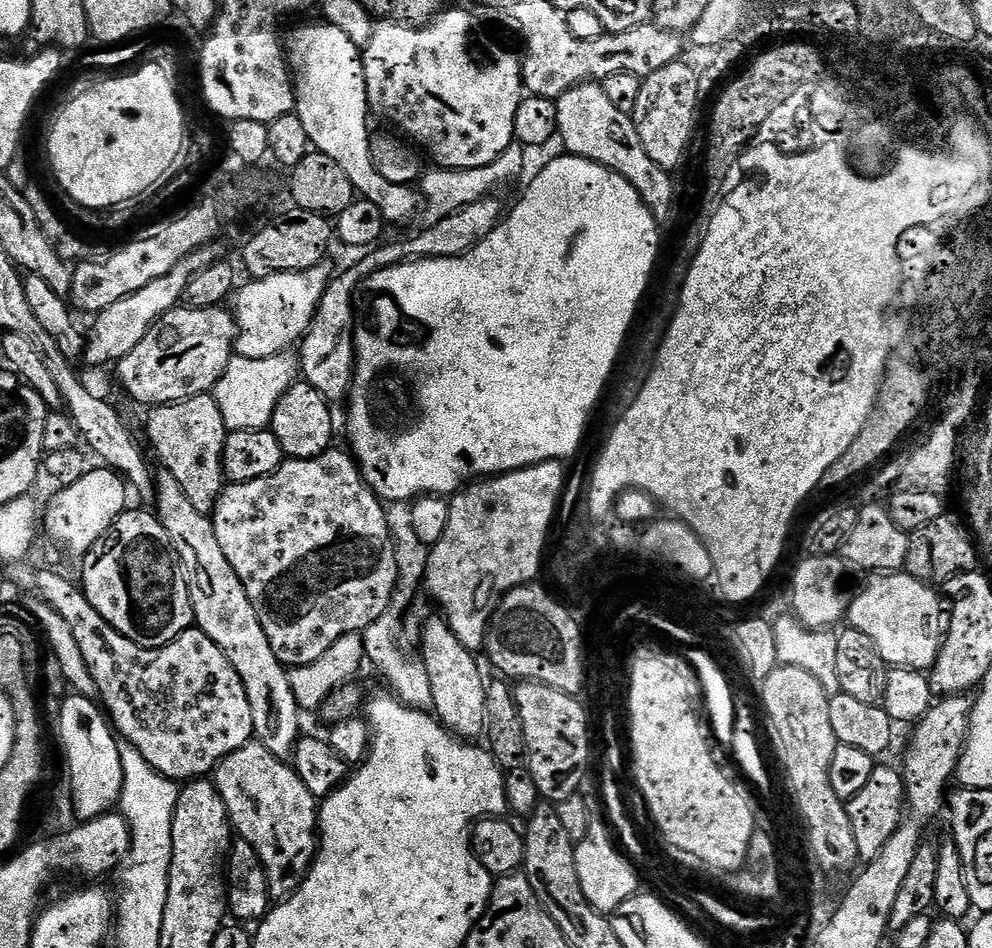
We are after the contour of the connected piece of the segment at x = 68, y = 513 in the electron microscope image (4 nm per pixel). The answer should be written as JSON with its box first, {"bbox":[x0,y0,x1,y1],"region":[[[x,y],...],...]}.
{"bbox":[42,466,130,558],"region":[[[107,466],[99,467],[93,467],[82,478],[78,478],[78,482],[63,485],[60,493],[49,502],[48,509],[42,512],[43,531],[45,528],[54,543],[61,544],[76,558],[83,557],[94,546],[94,542],[102,539],[109,526],[126,511],[127,504],[124,503],[130,497],[123,476]]]}

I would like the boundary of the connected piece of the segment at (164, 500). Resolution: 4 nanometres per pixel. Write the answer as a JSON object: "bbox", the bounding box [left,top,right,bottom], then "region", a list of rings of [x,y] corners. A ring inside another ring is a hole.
{"bbox":[154,470,302,757],"region":[[[163,470],[154,476],[155,504],[160,525],[166,534],[170,534],[172,549],[180,559],[195,627],[202,629],[210,642],[230,658],[230,666],[238,670],[238,678],[242,678],[242,686],[246,686],[246,699],[250,701],[250,715],[254,718],[253,737],[266,746],[270,754],[291,757],[302,735],[302,709],[294,698],[294,690],[290,690],[289,669],[274,654],[274,646],[270,646],[270,638],[266,638],[266,630],[262,630],[262,622],[258,622],[258,614],[250,598],[246,598],[238,574],[234,574],[234,566],[226,562],[226,554],[222,554],[222,546],[218,546],[218,538],[214,538],[211,519],[194,510],[190,498],[182,494],[182,486],[178,486],[174,474]]]}

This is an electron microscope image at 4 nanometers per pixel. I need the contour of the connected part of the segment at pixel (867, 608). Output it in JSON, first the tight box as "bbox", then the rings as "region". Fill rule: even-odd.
{"bbox":[847,570,946,672],"region":[[[907,570],[876,574],[871,577],[868,585],[861,587],[852,597],[848,608],[847,623],[853,628],[862,630],[874,646],[878,646],[878,654],[882,654],[885,664],[893,668],[912,668],[915,672],[931,669],[932,663],[938,658],[940,645],[944,642],[946,631],[946,608],[940,605],[940,596],[935,587],[924,584],[914,578]]]}

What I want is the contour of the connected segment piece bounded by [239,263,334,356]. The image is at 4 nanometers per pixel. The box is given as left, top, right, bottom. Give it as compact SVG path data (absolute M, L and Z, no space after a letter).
M322 263L310 270L274 274L265 280L249 279L248 285L239 289L240 300L246 307L264 308L264 320L252 320L248 324L250 331L264 332L264 345L258 350L260 356L281 355L308 331L312 319L316 317L316 307L320 304L322 294L334 276L328 267L327 263Z

